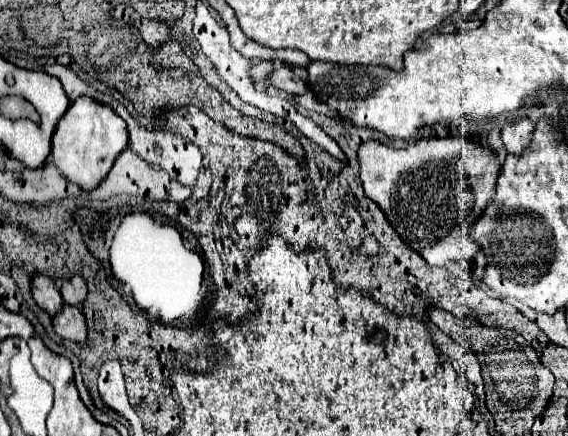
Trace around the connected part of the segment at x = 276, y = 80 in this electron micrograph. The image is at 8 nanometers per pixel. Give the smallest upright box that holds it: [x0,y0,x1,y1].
[270,65,306,95]

